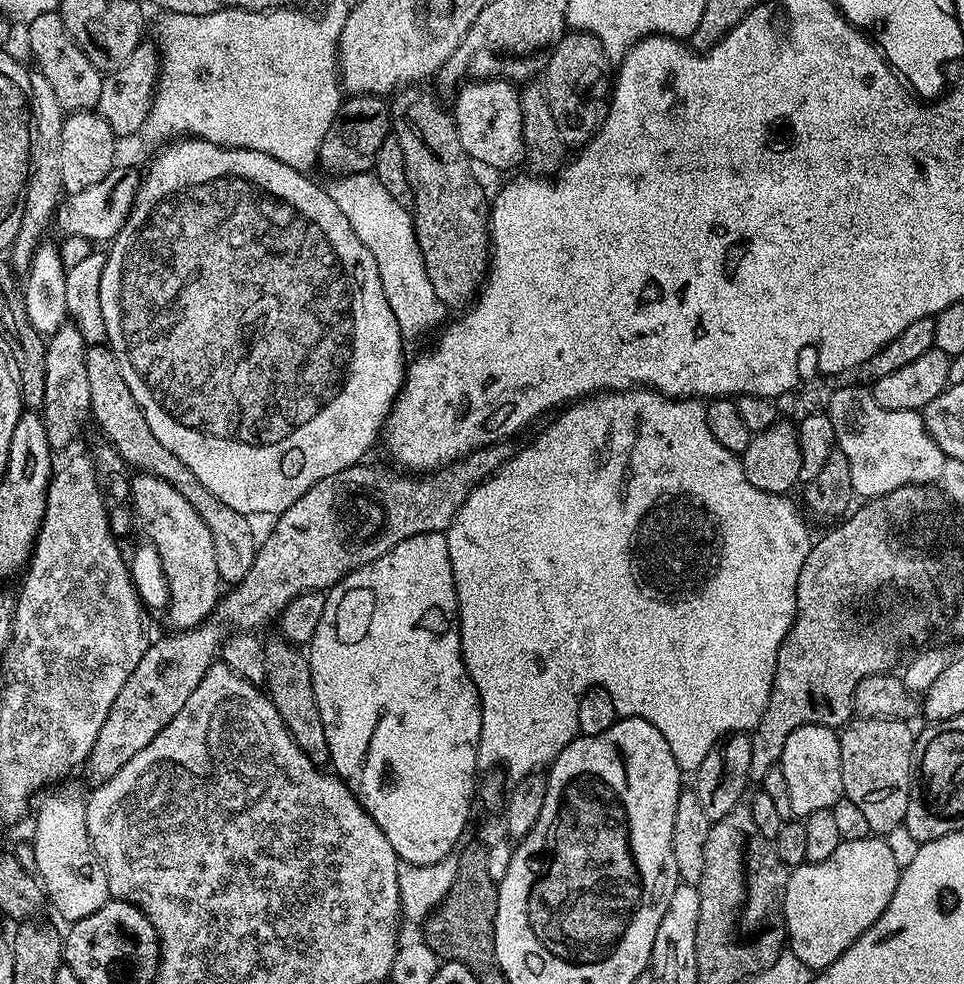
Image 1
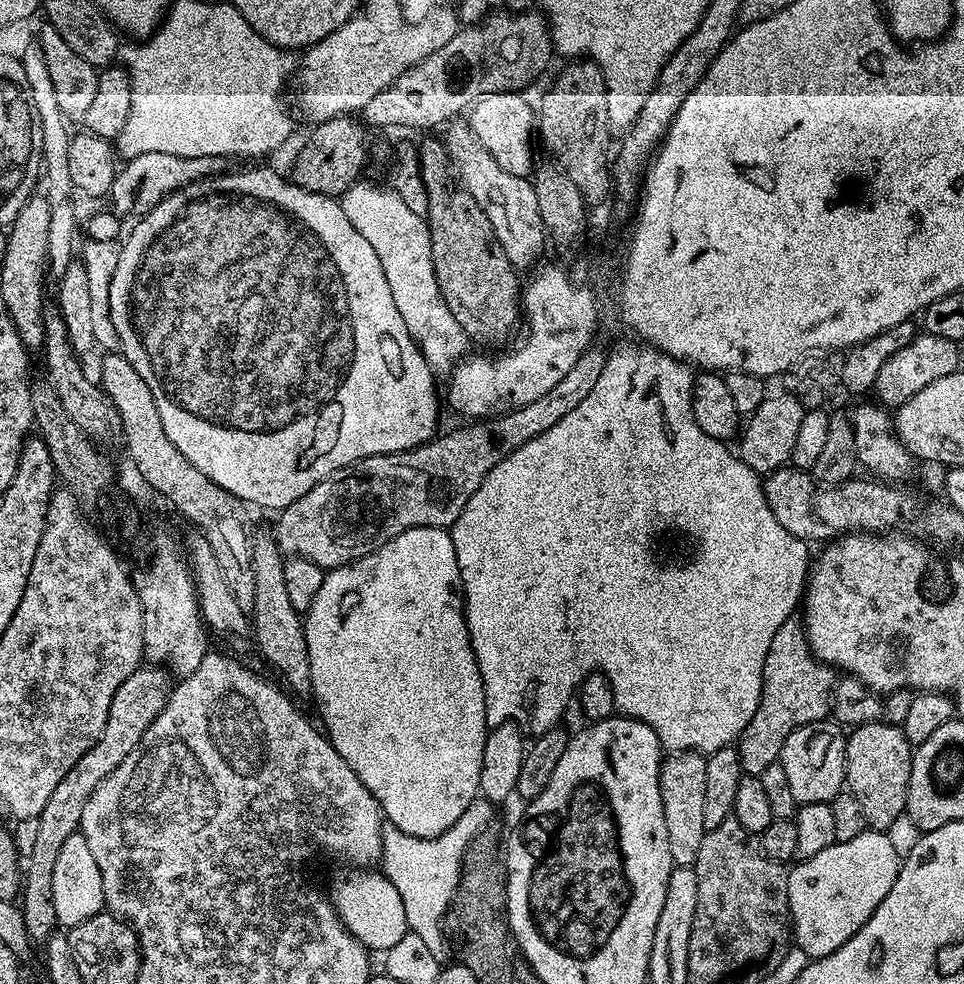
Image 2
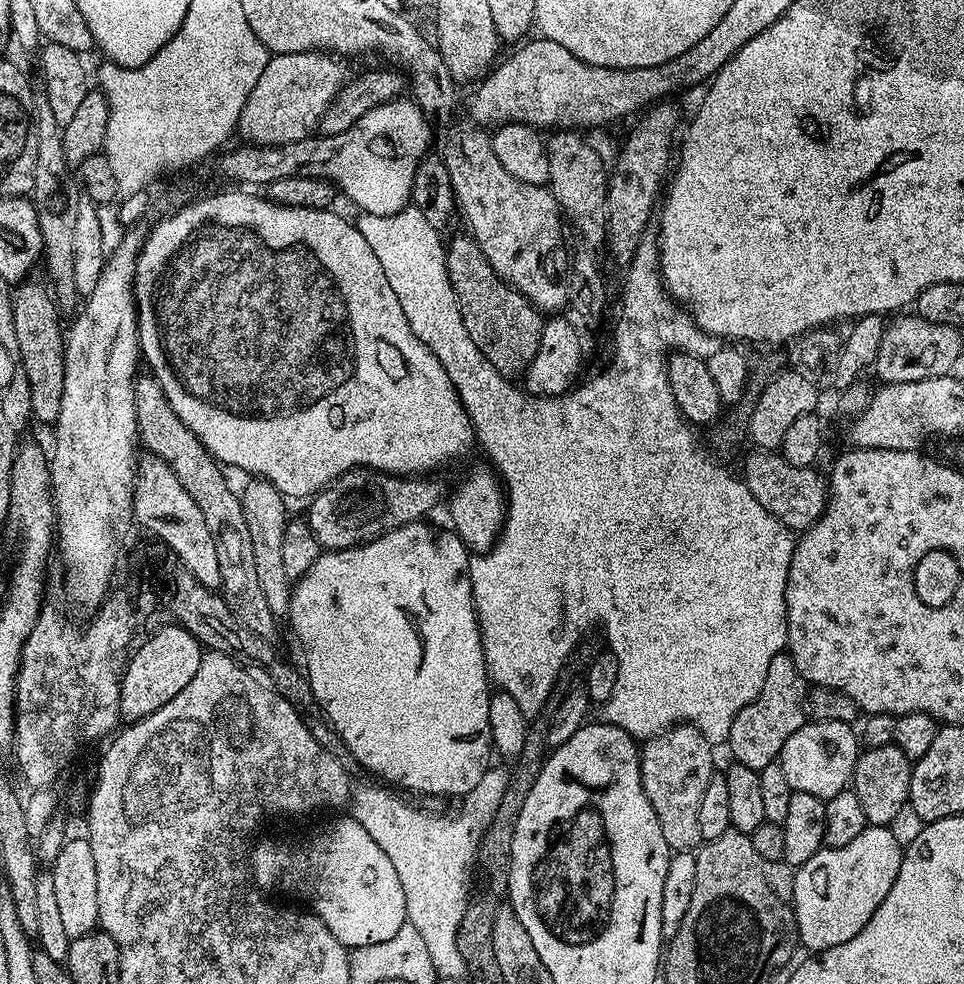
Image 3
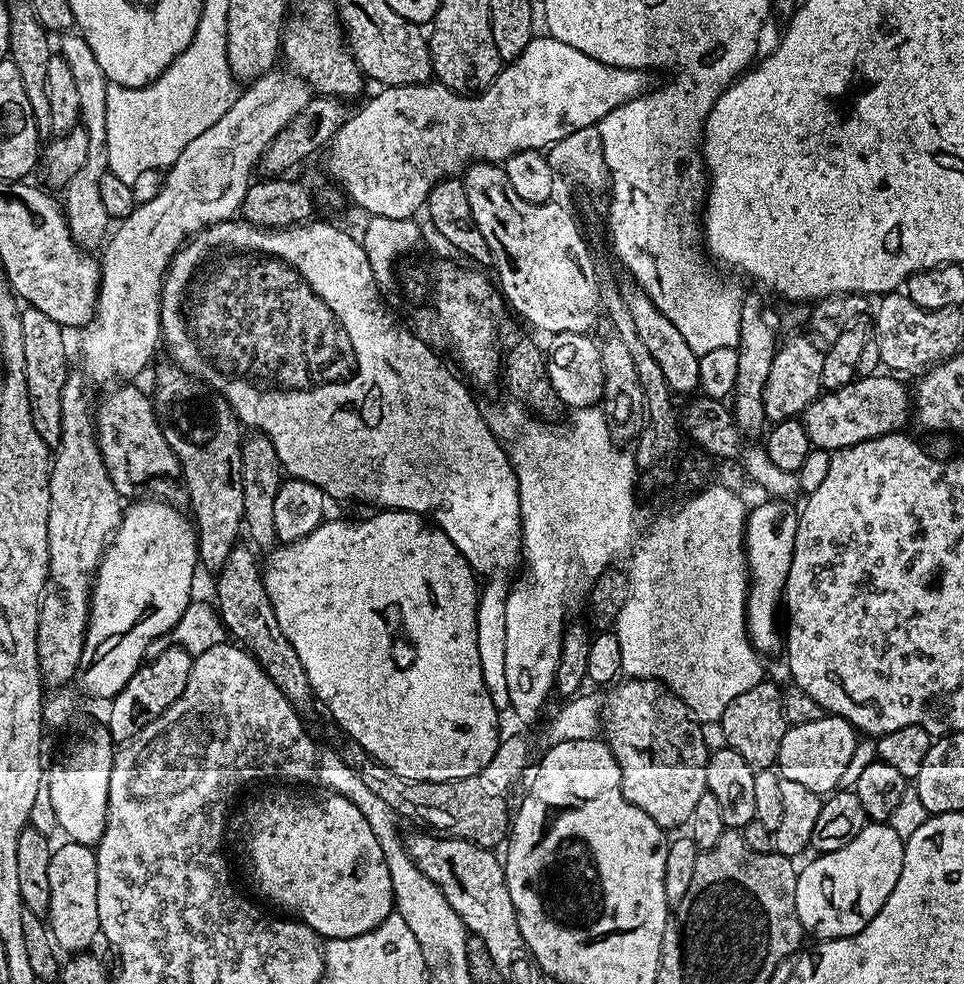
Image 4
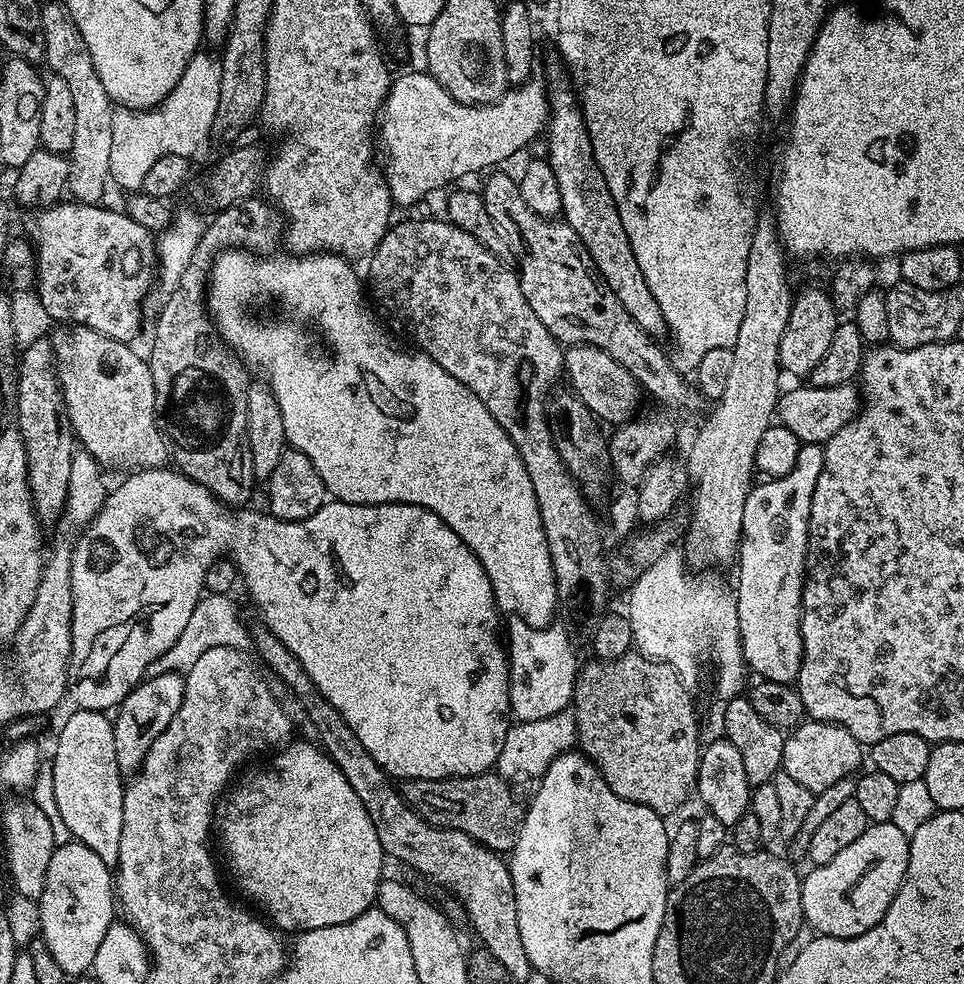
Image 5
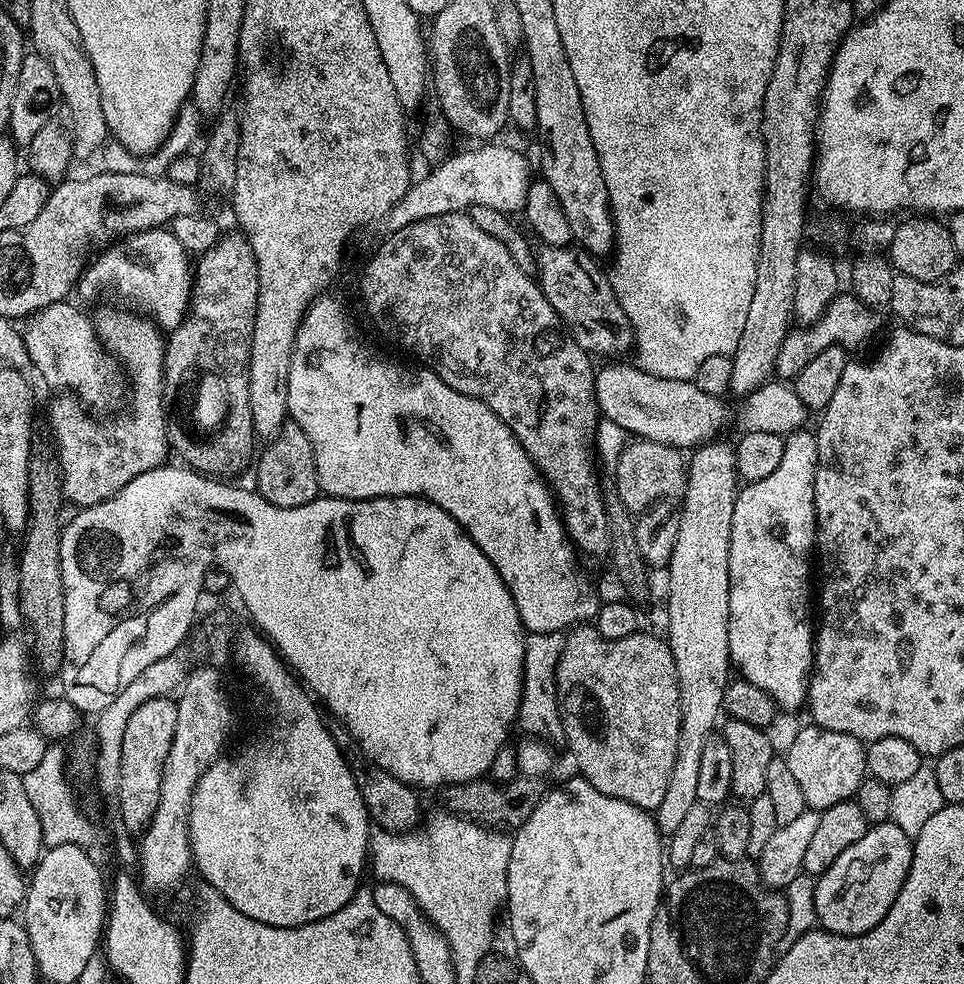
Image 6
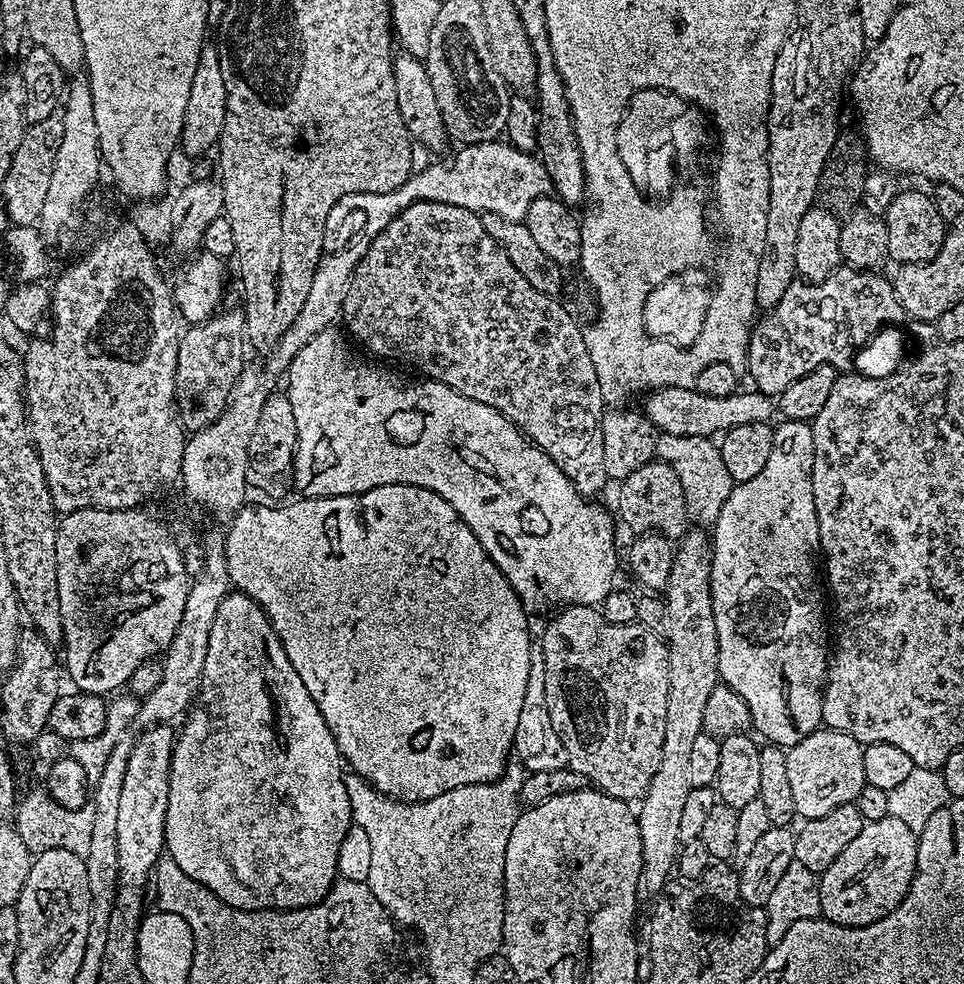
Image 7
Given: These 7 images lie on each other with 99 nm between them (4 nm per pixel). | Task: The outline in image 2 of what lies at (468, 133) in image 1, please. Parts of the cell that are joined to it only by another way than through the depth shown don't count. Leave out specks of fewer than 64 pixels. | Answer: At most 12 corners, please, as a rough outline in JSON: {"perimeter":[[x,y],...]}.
{"perimeter":[[520,92],[481,96],[472,129],[506,170],[531,177],[538,116]]}

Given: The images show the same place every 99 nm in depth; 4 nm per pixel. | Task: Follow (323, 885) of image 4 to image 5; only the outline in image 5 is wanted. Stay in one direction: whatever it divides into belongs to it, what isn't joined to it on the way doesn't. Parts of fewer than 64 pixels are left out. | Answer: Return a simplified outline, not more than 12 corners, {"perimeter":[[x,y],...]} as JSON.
{"perimeter":[[297,739],[221,795],[215,835],[277,929],[375,905],[386,853]]}

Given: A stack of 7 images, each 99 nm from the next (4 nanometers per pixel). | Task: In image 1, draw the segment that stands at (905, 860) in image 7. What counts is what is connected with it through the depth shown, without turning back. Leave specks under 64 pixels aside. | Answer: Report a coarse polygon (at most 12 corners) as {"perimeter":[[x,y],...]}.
{"perimeter":[[887,839],[793,867],[787,947],[829,968],[890,906]]}

